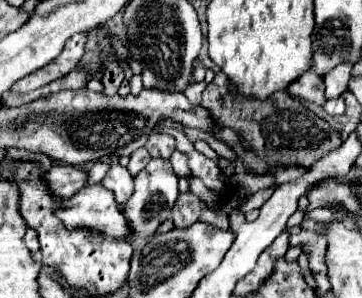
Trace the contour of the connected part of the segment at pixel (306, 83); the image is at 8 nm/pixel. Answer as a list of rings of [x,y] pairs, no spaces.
[[[311,71],[303,73],[297,81],[293,81],[287,89],[293,97],[305,101],[313,101],[317,105],[323,105],[327,99],[325,99],[325,85],[323,85],[323,79],[321,75],[315,75]]]

